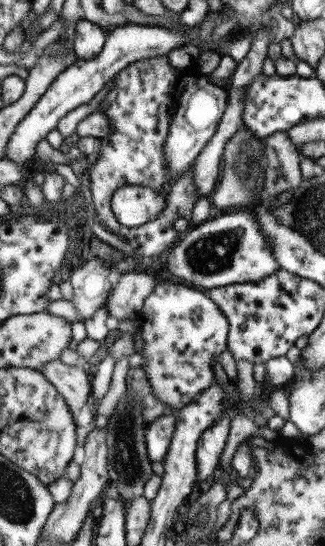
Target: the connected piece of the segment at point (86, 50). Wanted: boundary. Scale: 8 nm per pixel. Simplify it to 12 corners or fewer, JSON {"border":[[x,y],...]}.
{"border":[[87,18],[75,37],[78,58],[91,60],[104,51],[108,34]]}

